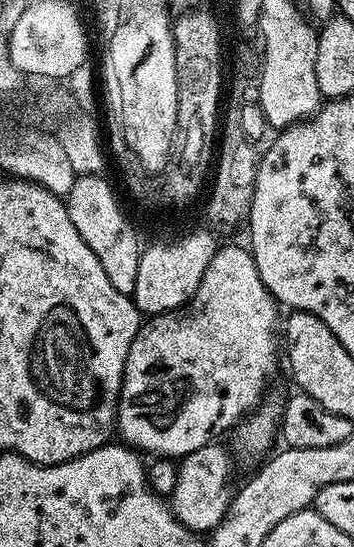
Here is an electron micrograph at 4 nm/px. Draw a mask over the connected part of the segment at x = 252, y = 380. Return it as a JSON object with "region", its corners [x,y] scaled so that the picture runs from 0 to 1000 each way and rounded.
{"region":[[[621,450],[590,477],[590,492],[579,492],[579,506],[568,506],[568,521],[556,528],[556,536],[528,552],[528,559],[508,561],[503,569],[472,569],[463,576],[418,581],[381,612],[381,622],[353,660],[347,707],[336,715],[331,788],[333,793],[347,793],[345,808],[393,828],[418,824],[427,832],[514,835],[582,817],[588,810],[599,808],[602,797],[624,793],[627,788],[650,790],[678,771],[681,762],[695,761],[734,735],[732,720],[743,715],[743,698],[751,697],[754,684],[777,671],[777,605],[766,600],[777,590],[777,567],[782,567],[782,556],[754,532],[754,523],[737,514],[706,457],[695,450]]]}

